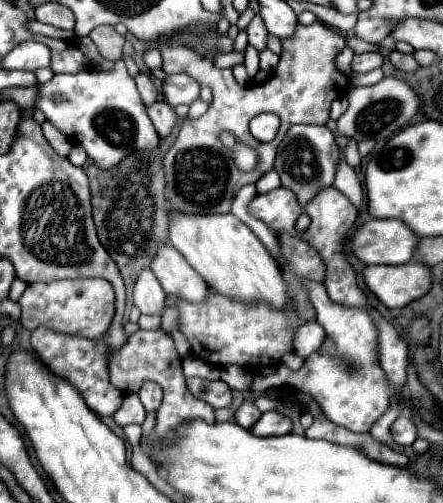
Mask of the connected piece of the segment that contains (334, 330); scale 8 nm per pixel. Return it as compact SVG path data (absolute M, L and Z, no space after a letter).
M303 280L303 288L315 308L317 322L325 328L327 340L321 352L311 354L307 364L299 372L291 372L285 366L269 366L259 370L249 386L249 392L263 392L277 386L293 386L309 392L325 412L325 416L351 432L369 432L371 426L389 408L389 386L385 372L377 360L377 328L365 310L345 308L329 300L321 282Z

